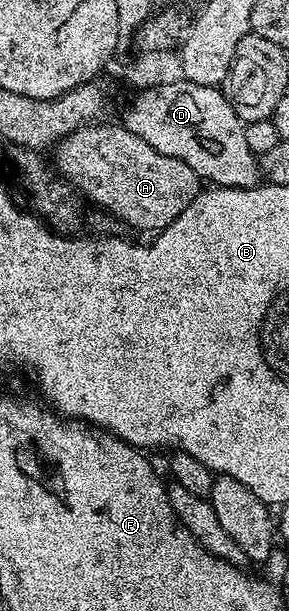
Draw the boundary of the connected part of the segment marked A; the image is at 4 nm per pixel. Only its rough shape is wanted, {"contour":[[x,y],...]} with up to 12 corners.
{"contour":[[120,123],[51,152],[82,197],[141,232],[203,191],[187,162]]}

